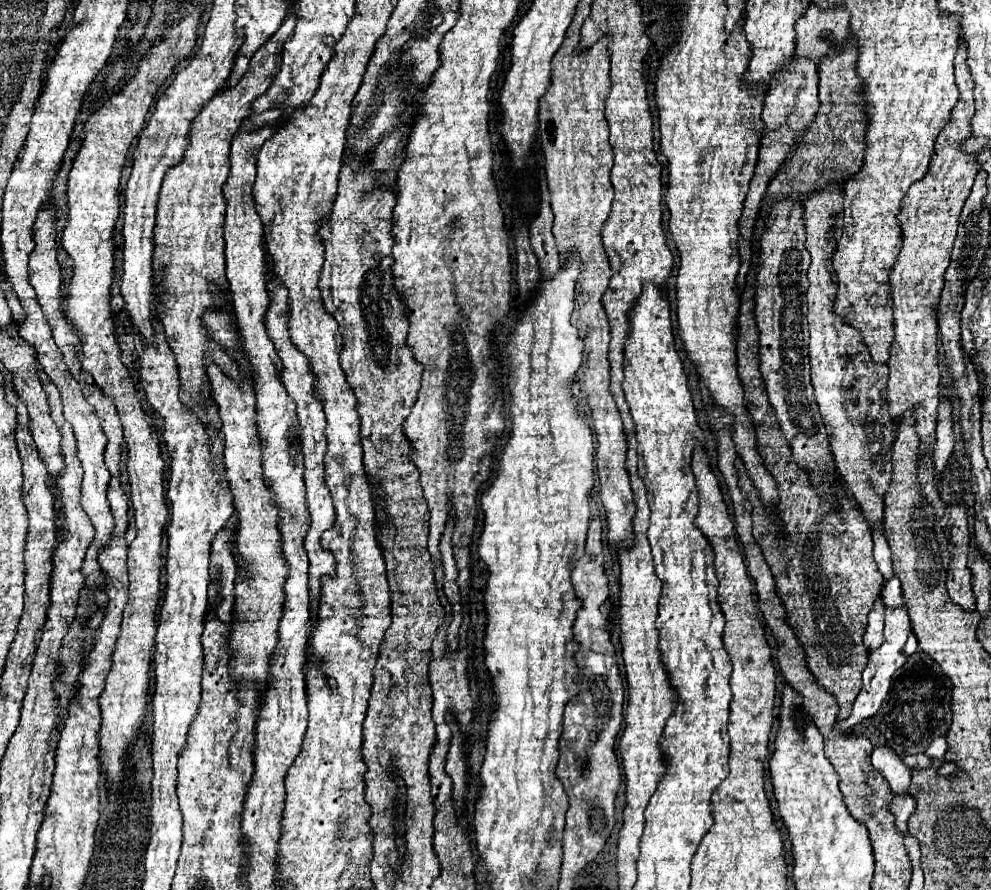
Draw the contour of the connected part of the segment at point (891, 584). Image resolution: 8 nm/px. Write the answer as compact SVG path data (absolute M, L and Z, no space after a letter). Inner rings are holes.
M891 578L889 582L885 582L883 590L881 590L881 596L883 596L883 602L891 608L901 608L903 606L903 592L901 592L901 582L899 578Z

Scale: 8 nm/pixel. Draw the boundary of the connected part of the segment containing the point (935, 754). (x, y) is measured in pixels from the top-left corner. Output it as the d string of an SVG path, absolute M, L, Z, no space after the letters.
M937 738L937 740L933 740L931 744L929 744L929 748L925 750L925 754L927 756L931 756L931 758L943 758L945 754L947 754L947 742L945 742L945 738Z

